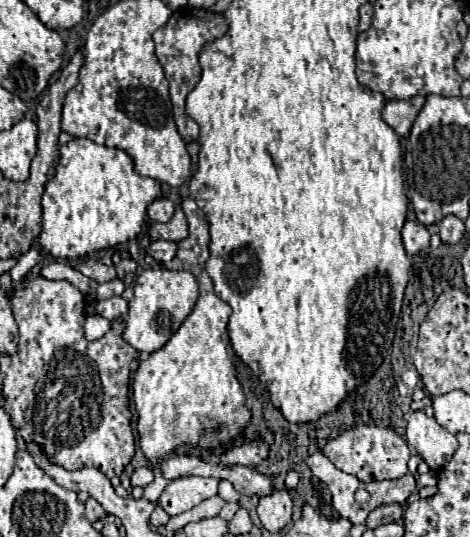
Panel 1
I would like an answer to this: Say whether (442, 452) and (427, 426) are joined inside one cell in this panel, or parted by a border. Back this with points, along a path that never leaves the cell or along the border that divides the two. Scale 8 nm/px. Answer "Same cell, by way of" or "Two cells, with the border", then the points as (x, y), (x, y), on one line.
Same cell, by way of (438, 438)

